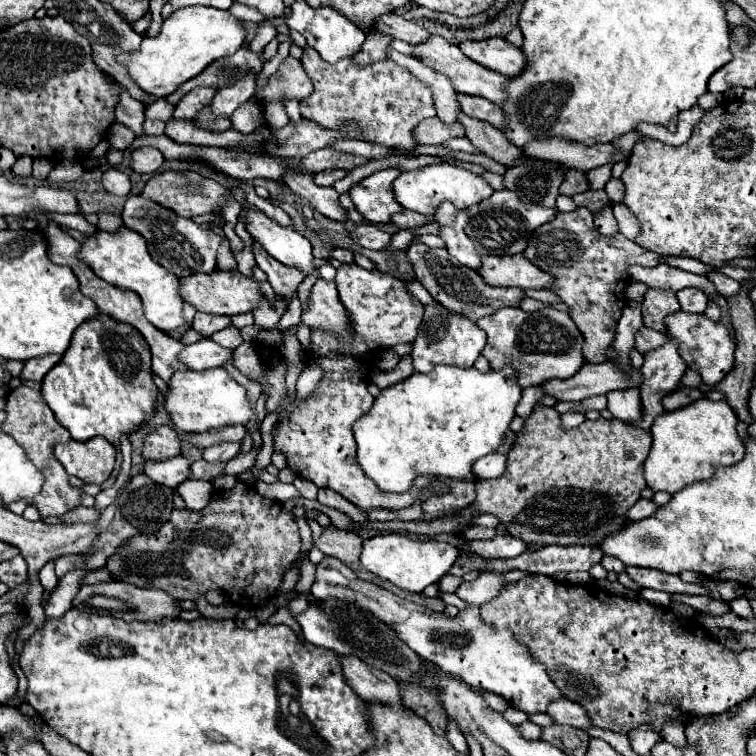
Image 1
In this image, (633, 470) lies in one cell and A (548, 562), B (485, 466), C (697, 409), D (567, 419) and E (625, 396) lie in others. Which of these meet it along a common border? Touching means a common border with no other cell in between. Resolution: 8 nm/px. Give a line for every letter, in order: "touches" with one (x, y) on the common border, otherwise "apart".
A: touches (570, 546)
B: touches (501, 475)
C: touches (646, 458)
D: touches (570, 427)
E: touches (622, 420)

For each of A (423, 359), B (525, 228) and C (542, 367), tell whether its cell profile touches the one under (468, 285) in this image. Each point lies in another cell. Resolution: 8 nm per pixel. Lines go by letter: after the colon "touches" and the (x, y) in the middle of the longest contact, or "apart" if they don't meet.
A: touches (458, 313)
B: touches (459, 261)
C: touches (496, 310)

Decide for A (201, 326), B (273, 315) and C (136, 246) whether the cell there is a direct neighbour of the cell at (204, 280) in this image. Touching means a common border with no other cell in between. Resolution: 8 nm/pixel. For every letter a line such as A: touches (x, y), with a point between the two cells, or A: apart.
A: touches (214, 313)
B: touches (258, 304)
C: touches (179, 291)

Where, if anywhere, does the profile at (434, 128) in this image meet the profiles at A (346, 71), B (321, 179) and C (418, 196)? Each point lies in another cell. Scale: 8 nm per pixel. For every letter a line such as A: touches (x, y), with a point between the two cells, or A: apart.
A: touches (417, 126)
B: apart
C: apart

